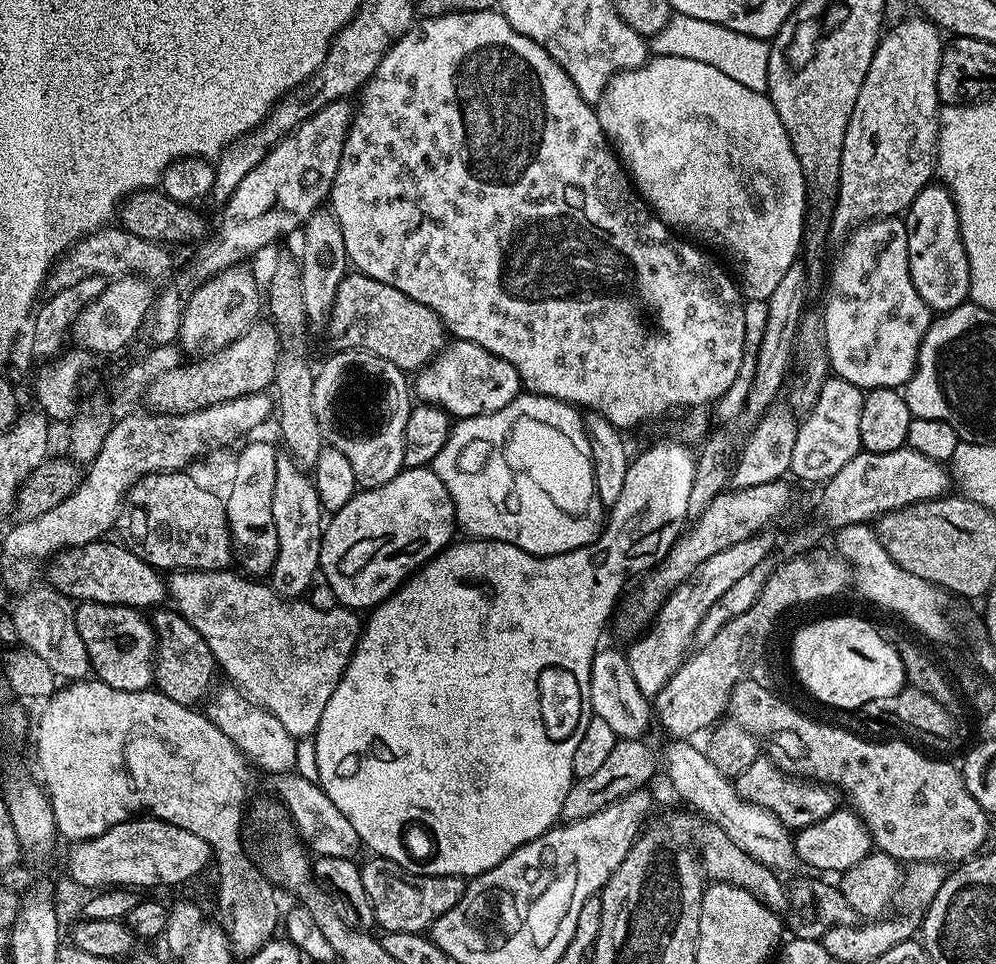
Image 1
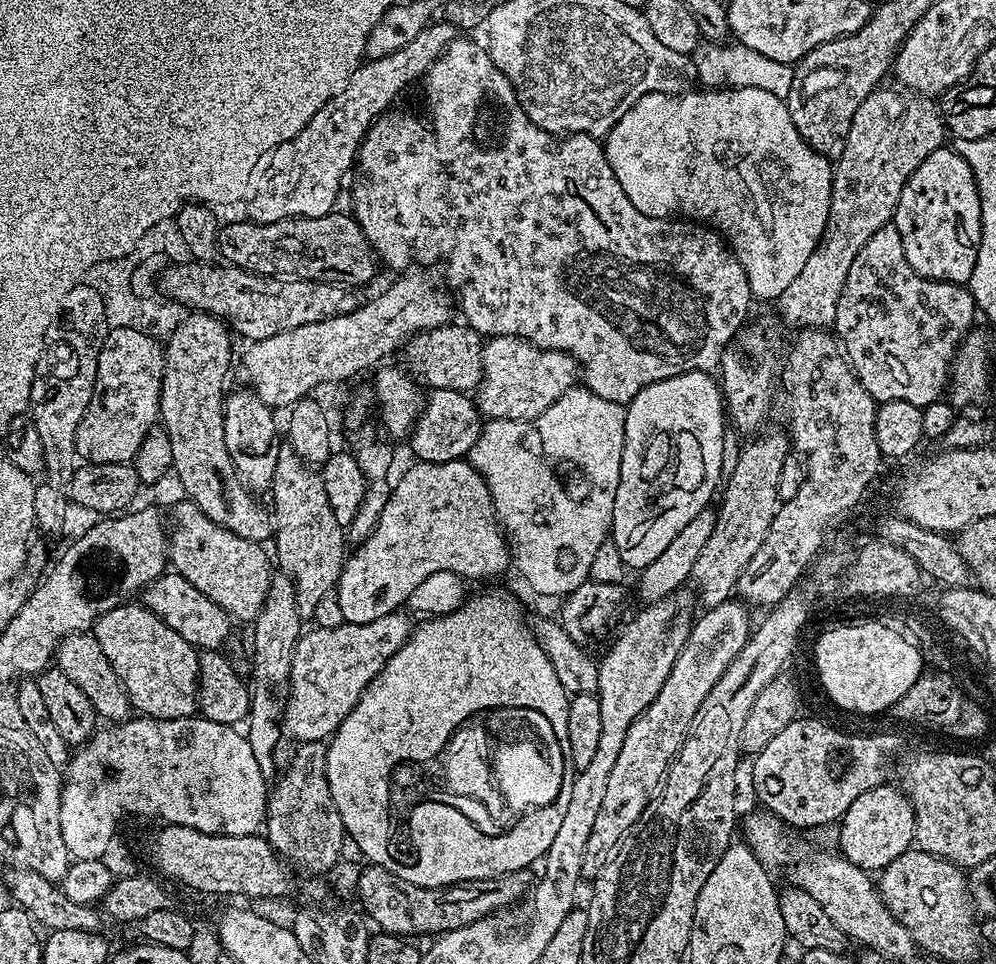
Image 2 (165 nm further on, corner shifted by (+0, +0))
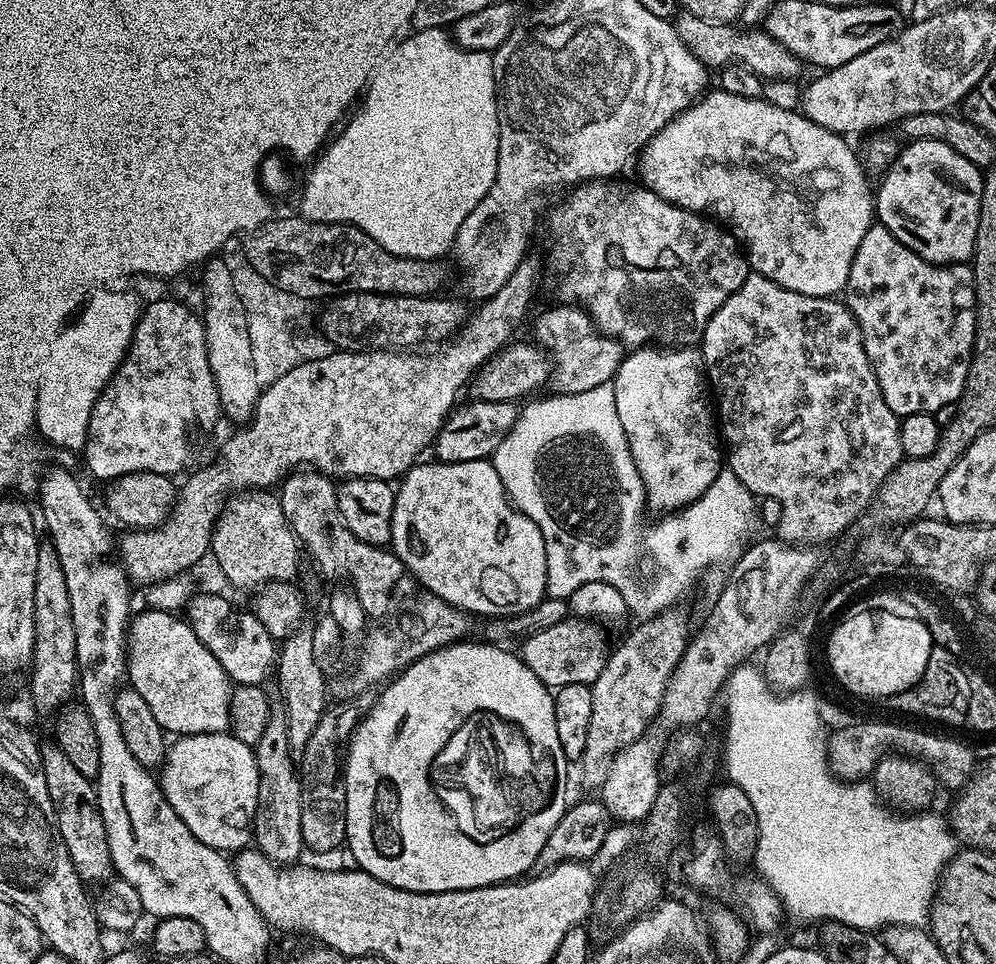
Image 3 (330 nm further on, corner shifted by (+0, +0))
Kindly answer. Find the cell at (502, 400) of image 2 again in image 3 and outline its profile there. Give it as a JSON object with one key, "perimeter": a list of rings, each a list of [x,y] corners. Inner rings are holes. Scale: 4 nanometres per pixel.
{"perimeter":[[[561,303],[560,308],[552,308],[549,312],[541,314],[536,322],[536,336],[540,348],[550,353],[554,365],[550,379],[551,387],[559,395],[580,394],[582,390],[594,390],[594,386],[602,386],[616,379],[616,371],[620,369],[620,363],[625,360],[626,348],[614,336],[608,336],[605,332],[597,330],[588,313],[579,306]]]}

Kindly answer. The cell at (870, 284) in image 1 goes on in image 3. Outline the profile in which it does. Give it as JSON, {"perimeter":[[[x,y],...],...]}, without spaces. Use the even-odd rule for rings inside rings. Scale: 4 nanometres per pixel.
{"perimeter":[[[876,222],[873,223],[870,230],[866,230],[866,238],[862,238],[861,244],[858,245],[858,254],[854,254],[854,262],[850,266],[850,274],[842,293],[842,300],[852,311],[862,330],[866,358],[870,358],[872,369],[878,378],[878,386],[882,390],[882,398],[886,398],[886,406],[890,406],[890,410],[894,410],[896,416],[903,418],[910,414],[922,414],[923,412],[935,414],[942,406],[956,404],[959,401],[968,381],[972,347],[976,337],[976,283],[968,264],[931,264],[926,262],[926,258],[914,254],[914,250],[910,250],[910,246],[898,242],[898,238],[894,238],[894,234],[890,234],[890,230],[886,230],[883,224]]]}

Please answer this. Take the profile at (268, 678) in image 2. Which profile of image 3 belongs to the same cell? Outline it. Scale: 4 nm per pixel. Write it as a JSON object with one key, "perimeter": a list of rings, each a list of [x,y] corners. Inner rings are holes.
{"perimeter":[[[274,714],[268,719],[268,726],[259,743],[254,746],[258,770],[260,771],[260,805],[256,808],[254,844],[266,858],[275,864],[292,866],[303,852],[304,819],[302,806],[306,795],[305,785],[300,785],[296,773],[294,753],[288,741],[288,718],[284,714]]]}

